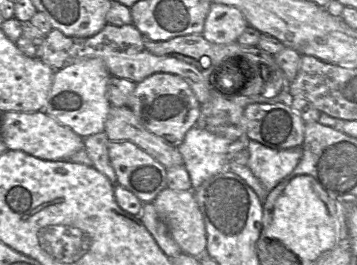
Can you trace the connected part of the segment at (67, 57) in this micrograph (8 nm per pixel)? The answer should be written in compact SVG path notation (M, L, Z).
M133 23L123 26L106 24L97 34L84 38L66 36L60 30L52 29L38 47L38 58L55 71L83 59L100 58L111 75L129 79L135 83L157 72L171 73L188 82L200 104L206 103L210 98L209 83L203 78L200 69L176 57L151 53L143 43L143 34Z

